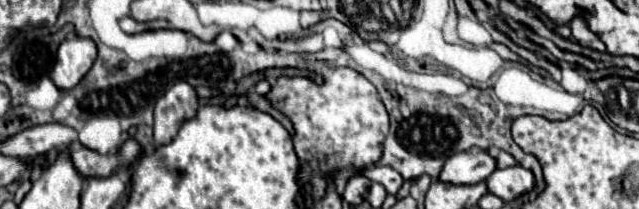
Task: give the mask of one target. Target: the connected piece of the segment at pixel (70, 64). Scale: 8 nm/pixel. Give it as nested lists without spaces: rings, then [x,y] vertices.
[[[73,37],[59,45],[57,61],[51,71],[51,81],[61,89],[69,91],[87,75],[97,57],[97,47],[91,39]]]

